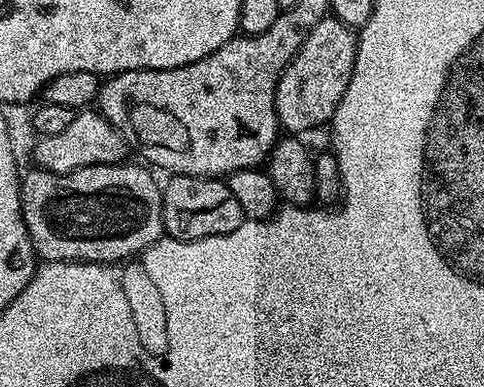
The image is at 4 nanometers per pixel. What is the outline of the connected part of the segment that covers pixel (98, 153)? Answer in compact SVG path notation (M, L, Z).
M81 110L74 115L71 126L60 134L42 136L33 148L33 160L43 172L54 172L70 176L81 168L96 164L119 164L126 159L127 145L125 139L107 122L107 118L97 110Z

